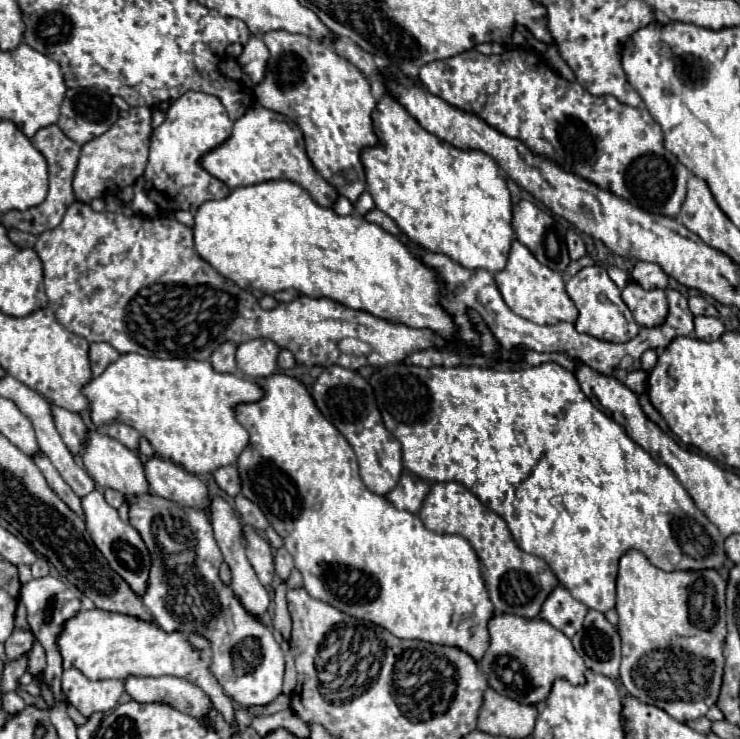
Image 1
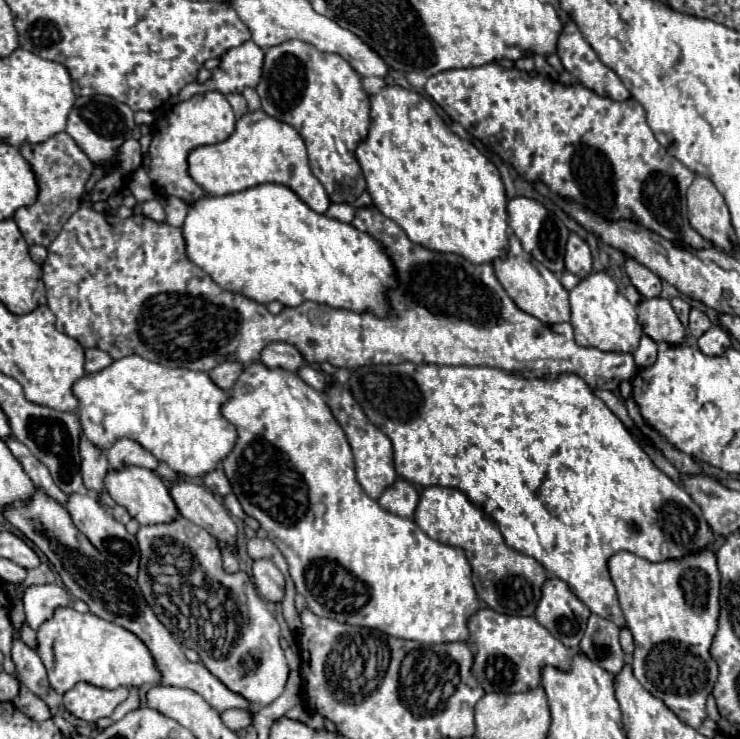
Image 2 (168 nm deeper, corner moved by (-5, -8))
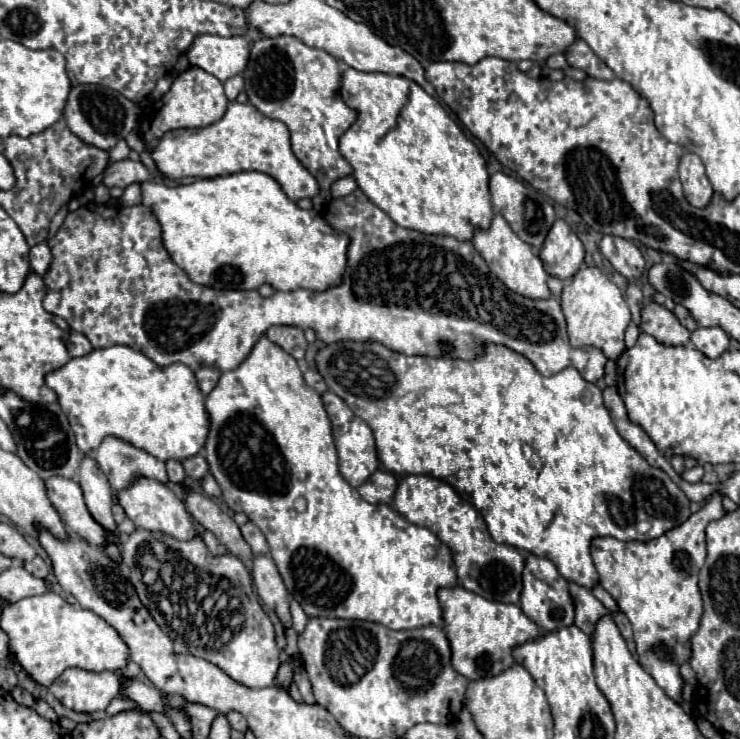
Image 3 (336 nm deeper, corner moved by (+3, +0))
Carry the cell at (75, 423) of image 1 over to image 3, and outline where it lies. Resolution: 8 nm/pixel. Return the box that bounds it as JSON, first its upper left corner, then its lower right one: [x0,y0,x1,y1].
[79,456,119,560]

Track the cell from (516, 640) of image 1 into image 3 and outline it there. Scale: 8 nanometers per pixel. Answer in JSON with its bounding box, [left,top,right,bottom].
[437,586,541,680]

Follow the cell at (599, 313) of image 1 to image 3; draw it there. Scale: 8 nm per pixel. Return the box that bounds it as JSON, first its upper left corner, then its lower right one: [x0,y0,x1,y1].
[561,266,631,360]

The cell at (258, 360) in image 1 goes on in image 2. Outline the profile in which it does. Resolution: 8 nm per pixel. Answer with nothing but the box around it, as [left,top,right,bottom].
[261,342,305,372]

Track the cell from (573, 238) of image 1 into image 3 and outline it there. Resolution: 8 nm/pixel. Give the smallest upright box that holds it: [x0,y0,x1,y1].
[539,220,585,280]

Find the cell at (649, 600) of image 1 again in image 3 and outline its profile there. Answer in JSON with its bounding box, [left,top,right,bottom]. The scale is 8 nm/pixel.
[591,494,723,714]

